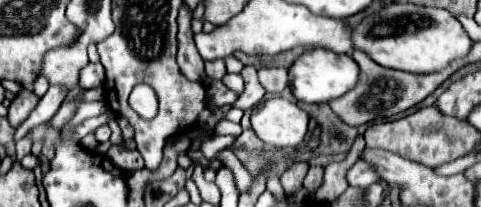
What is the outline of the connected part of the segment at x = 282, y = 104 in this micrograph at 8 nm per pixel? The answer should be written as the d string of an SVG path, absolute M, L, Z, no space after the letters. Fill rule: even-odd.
M271 97L253 107L251 127L271 147L297 147L307 137L309 115L283 97Z

